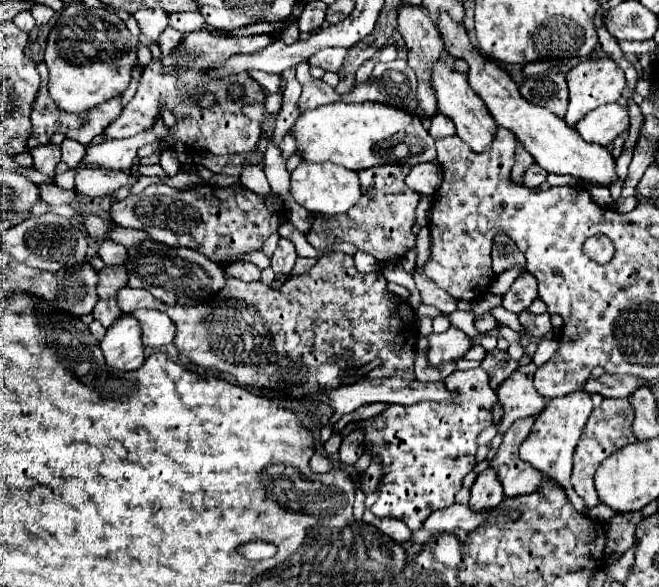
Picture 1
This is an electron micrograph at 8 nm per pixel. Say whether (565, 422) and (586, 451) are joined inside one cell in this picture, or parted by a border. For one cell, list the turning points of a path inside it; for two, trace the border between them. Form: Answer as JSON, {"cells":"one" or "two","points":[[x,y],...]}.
{"cells":"two","points":[[573,489],[571,484],[573,456],[585,424],[588,422],[589,416],[593,411]]}

